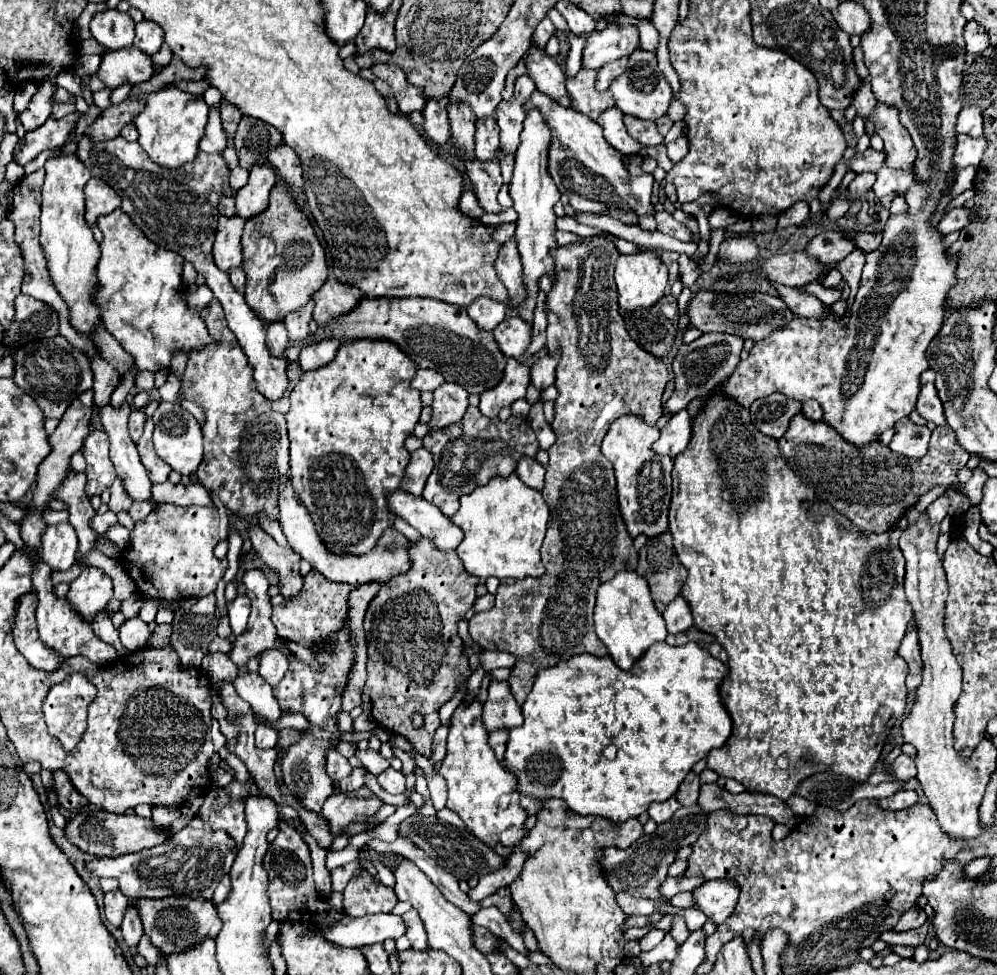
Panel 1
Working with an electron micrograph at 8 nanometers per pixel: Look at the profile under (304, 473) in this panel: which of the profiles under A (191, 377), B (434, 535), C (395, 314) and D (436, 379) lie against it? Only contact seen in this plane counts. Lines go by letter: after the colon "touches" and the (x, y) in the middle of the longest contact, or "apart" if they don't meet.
A: touches (288, 447)
B: touches (388, 500)
C: touches (391, 342)
D: touches (411, 381)

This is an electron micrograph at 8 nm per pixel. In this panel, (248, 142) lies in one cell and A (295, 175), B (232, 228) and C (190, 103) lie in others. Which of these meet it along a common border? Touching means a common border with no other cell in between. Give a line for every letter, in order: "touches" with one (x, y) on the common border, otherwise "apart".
A: touches (269, 153)
B: apart
C: apart

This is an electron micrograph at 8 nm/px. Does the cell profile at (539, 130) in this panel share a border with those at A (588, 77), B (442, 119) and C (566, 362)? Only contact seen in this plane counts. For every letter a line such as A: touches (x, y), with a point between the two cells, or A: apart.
A: apart
B: apart
C: touches (552, 259)

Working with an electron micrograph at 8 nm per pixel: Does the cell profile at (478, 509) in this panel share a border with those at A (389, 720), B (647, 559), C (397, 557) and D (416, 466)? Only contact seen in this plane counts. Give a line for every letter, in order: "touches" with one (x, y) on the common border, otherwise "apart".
A: touches (465, 567)
B: apart
C: apart
D: apart

